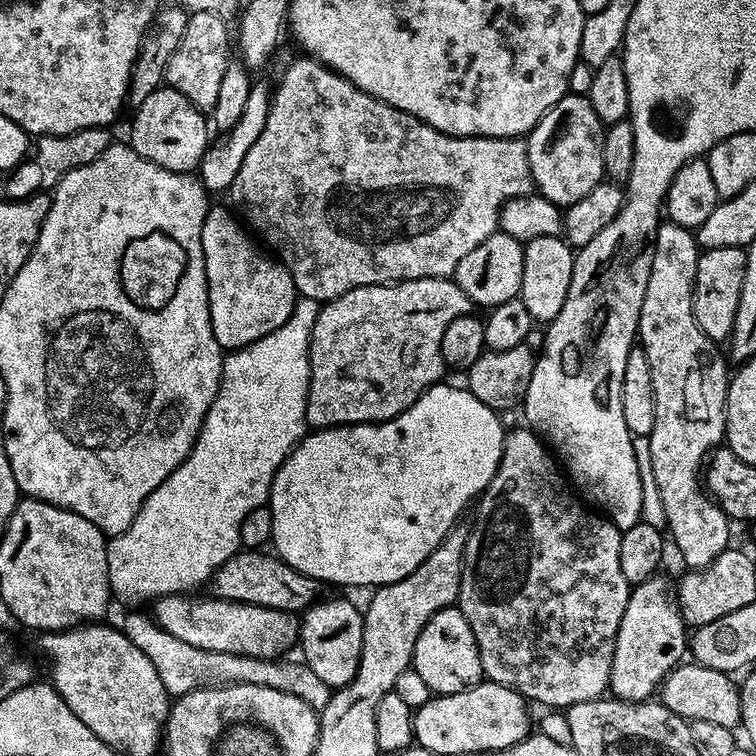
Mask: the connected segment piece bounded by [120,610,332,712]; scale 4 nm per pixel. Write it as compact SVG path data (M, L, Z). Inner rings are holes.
M140 610L129 611L132 613L126 615L120 622L121 632L126 634L130 642L133 642L134 646L137 646L150 658L150 662L154 663L154 668L158 670L158 676L162 680L164 689L170 696L179 698L196 688L226 684L252 684L294 694L317 712L324 709L329 702L332 690L303 661L292 662L288 660L290 658L256 659L253 656L200 650L198 647L189 646L186 642L174 638L172 634L162 631L151 615L136 611Z

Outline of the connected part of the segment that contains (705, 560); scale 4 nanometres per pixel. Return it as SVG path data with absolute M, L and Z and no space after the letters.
M671 222L661 223L656 232L650 282L646 282L646 298L642 298L638 344L650 362L650 378L654 382L654 430L647 436L650 442L650 462L654 465L654 482L658 486L659 507L666 514L666 532L670 544L680 551L684 568L705 568L730 547L733 525L728 515L716 505L702 483L706 461L725 439L724 403L728 401L730 368L724 365L717 341L706 338L694 318L692 295L694 278L701 249L689 229Z

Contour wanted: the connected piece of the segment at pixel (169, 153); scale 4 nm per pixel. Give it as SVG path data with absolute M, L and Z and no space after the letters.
M167 86L156 88L154 94L150 94L150 98L146 98L146 102L142 102L135 112L136 117L132 120L132 140L130 139L130 147L133 150L142 154L142 158L146 158L171 172L192 174L199 169L200 159L204 157L210 147L210 139L208 140L210 124L205 113L198 111L186 98L182 98L182 94L178 94L178 90Z

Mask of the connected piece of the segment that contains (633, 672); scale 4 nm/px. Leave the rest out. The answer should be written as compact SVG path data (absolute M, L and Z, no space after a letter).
M664 574L646 578L646 582L629 591L626 614L622 614L622 626L618 626L608 683L611 695L617 700L637 702L655 697L664 679L685 659L689 648L690 632L676 602L673 581L668 581Z

